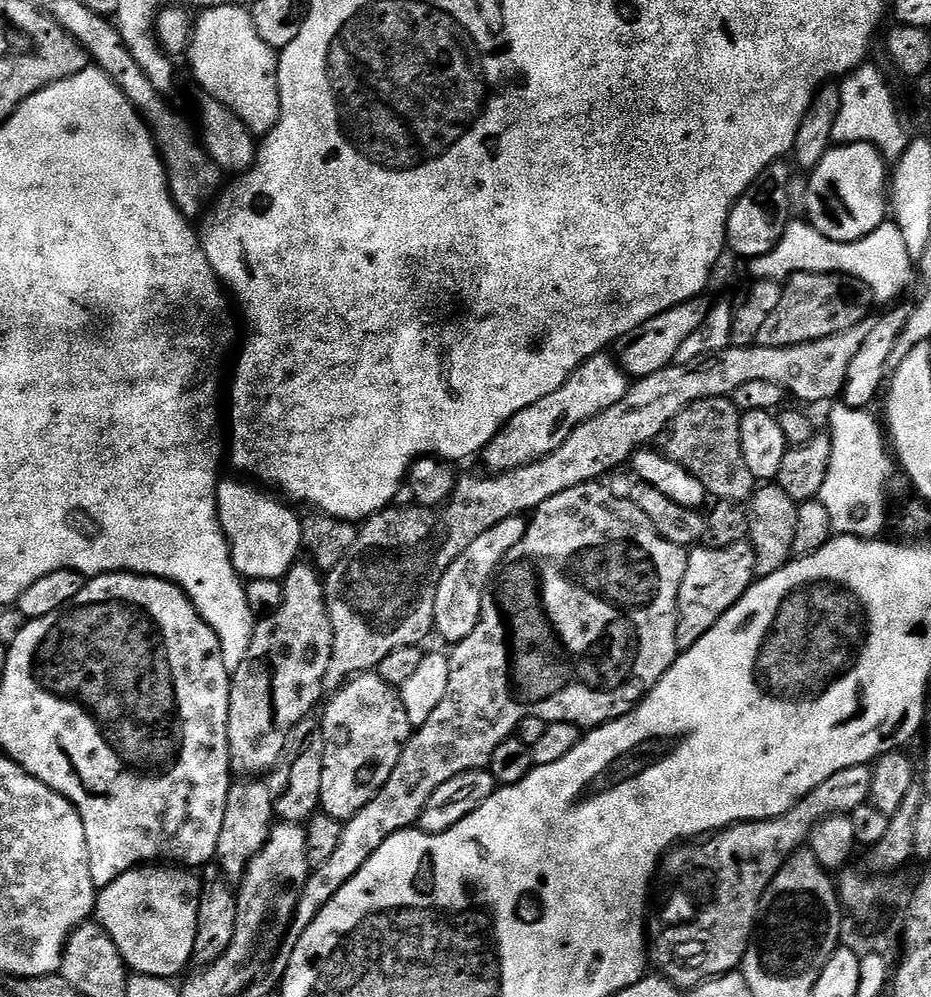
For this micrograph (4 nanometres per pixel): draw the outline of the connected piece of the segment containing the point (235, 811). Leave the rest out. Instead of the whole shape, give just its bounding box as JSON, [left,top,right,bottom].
[215,778,274,881]

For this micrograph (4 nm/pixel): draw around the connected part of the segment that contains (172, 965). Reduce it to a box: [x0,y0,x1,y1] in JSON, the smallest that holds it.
[95,866,201,978]

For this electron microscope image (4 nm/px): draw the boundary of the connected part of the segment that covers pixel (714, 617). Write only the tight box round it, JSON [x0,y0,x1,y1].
[676,543,756,650]

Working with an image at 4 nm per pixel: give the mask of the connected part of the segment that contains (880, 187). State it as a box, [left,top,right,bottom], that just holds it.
[807,144,886,242]

